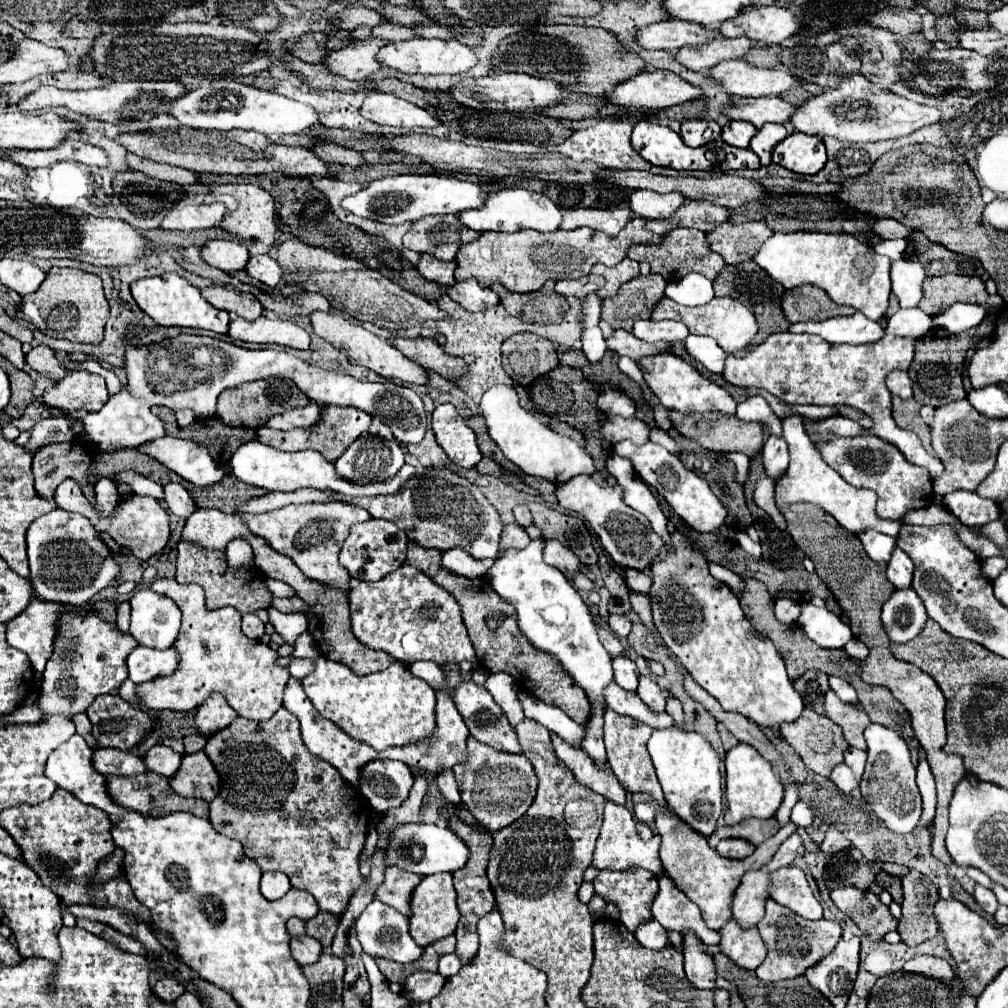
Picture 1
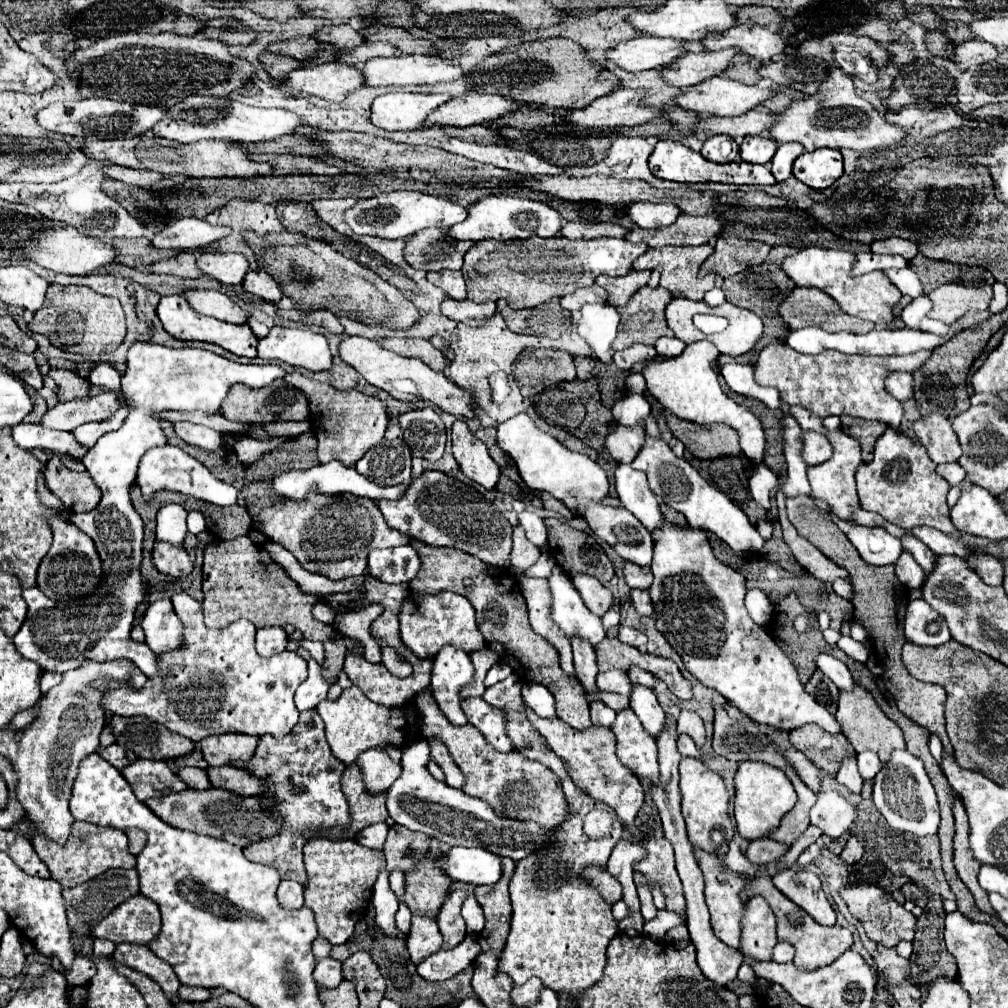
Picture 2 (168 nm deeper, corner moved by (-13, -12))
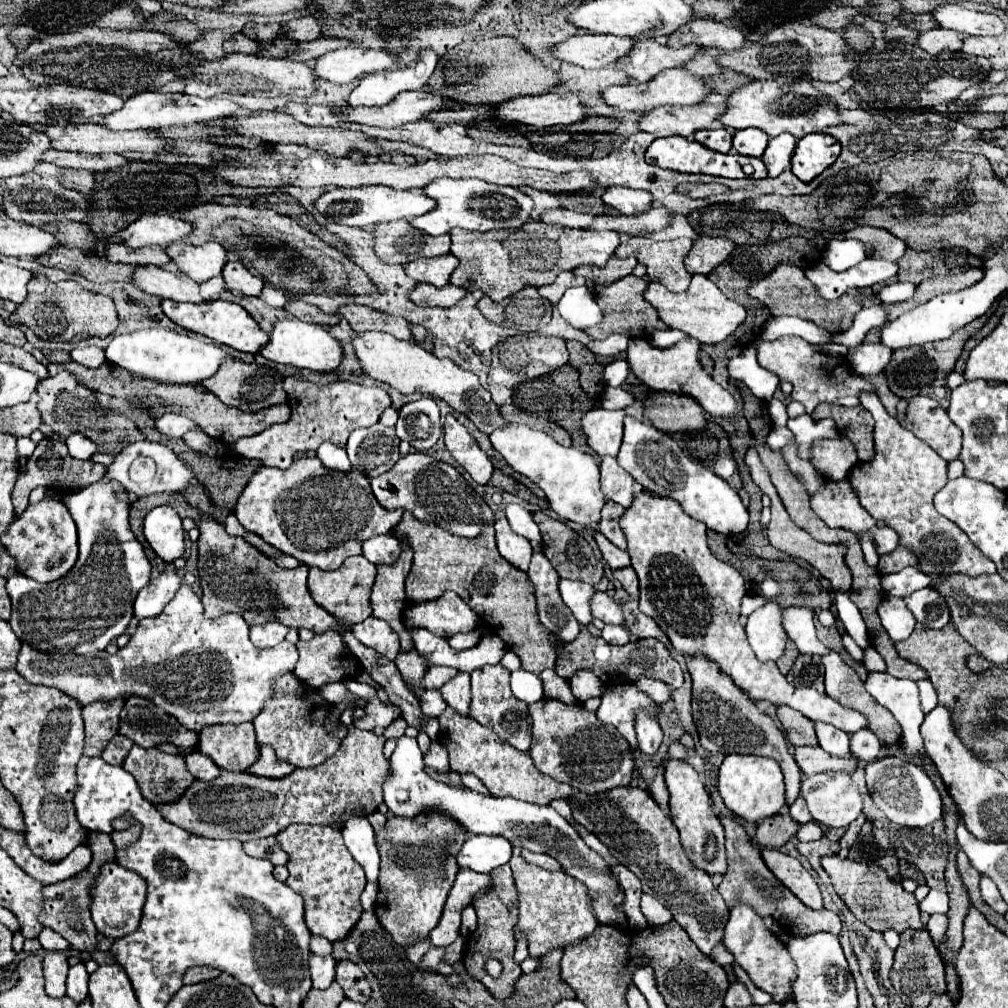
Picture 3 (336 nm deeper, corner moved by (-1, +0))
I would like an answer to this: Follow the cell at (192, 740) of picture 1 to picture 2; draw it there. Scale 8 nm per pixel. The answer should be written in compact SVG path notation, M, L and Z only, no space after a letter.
M196 748L196 750L192 750L190 754L186 754L186 756L178 758L178 764L180 764L180 766L196 766L196 768L208 768L208 762L204 760L204 756L202 756L200 748Z

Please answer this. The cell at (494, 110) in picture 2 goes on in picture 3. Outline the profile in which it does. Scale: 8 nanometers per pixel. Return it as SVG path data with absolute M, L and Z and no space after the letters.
M416 90L416 92L400 92L394 100L390 100L386 106L380 108L336 108L338 118L342 122L358 122L366 126L380 126L380 128L394 128L406 122L422 120L424 114L440 110L448 104L438 94Z

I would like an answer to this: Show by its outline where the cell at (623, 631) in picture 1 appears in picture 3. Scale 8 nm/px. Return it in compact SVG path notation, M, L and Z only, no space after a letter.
M608 624L608 626L602 628L602 638L604 638L608 644L618 644L618 646L630 642L628 630L626 630L624 626L612 626L612 624Z

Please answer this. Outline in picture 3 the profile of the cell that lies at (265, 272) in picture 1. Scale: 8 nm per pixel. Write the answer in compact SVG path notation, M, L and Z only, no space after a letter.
M228 262L222 270L222 278L224 278L228 290L238 292L242 296L258 296L264 286L264 282L260 278L252 276L240 262Z

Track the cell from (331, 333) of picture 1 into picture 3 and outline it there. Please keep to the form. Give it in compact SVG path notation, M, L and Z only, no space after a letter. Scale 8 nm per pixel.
M364 332L358 338L354 338L352 344L364 372L370 378L390 384L402 394L422 392L422 394L438 396L444 402L448 402L448 406L454 408L456 412L466 414L474 422L474 426L484 434L492 434L496 428L504 428L506 420L500 414L500 406L494 404L494 400L490 398L490 392L478 382L476 374L462 370L452 360L436 358L416 342L404 342L384 332Z

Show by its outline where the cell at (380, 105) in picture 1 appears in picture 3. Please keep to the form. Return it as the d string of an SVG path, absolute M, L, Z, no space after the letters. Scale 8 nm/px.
M420 48L418 60L410 62L408 68L396 68L396 70L382 70L374 74L362 76L360 84L352 90L348 102L356 106L384 106L388 104L396 94L406 90L420 90L426 86L428 78L432 76L436 68L438 56L430 48Z

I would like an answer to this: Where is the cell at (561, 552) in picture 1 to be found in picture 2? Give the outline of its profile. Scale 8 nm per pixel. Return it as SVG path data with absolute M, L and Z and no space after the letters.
M588 574L572 576L572 584L578 590L578 594L582 596L584 604L594 614L602 616L610 608L610 604L612 604L612 592L604 584L600 584L600 580L596 580L594 576L588 576Z

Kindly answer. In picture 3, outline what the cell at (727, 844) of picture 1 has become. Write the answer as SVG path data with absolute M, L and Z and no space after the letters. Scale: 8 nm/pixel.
M776 814L760 822L756 830L756 840L764 848L778 848L786 844L798 832L798 824L788 814Z

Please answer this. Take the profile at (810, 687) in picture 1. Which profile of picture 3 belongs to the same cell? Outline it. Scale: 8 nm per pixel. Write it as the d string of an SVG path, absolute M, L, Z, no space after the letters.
M800 654L788 672L788 682L794 686L812 686L818 692L824 692L824 666L820 656Z

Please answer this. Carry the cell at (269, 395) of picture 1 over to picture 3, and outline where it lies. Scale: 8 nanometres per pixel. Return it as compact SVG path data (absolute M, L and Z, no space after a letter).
M224 360L224 364L220 364L218 372L214 376L210 376L208 380L202 380L200 384L208 392L216 394L226 406L234 406L234 408L248 410L248 412L256 412L256 410L286 402L286 392L282 390L282 376L276 370L260 366L260 364L246 364L240 360Z

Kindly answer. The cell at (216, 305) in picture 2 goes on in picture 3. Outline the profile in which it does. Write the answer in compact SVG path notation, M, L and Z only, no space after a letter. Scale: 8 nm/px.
M136 266L132 284L146 294L170 298L174 302L206 302L198 294L198 284L190 276L184 276L184 272L168 272L158 266Z

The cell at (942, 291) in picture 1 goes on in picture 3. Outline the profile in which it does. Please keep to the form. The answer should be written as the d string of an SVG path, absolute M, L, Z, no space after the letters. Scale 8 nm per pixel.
M972 268L972 270L960 272L960 274L952 274L952 276L934 276L934 278L928 278L928 280L924 280L924 282L920 282L916 286L916 294L910 300L906 300L902 304L896 304L896 306L886 306L886 310L890 314L890 320L898 318L898 314L908 312L908 310L912 310L918 304L928 302L930 298L934 298L938 294L958 292L958 290L970 288L980 278L982 278L982 268Z

